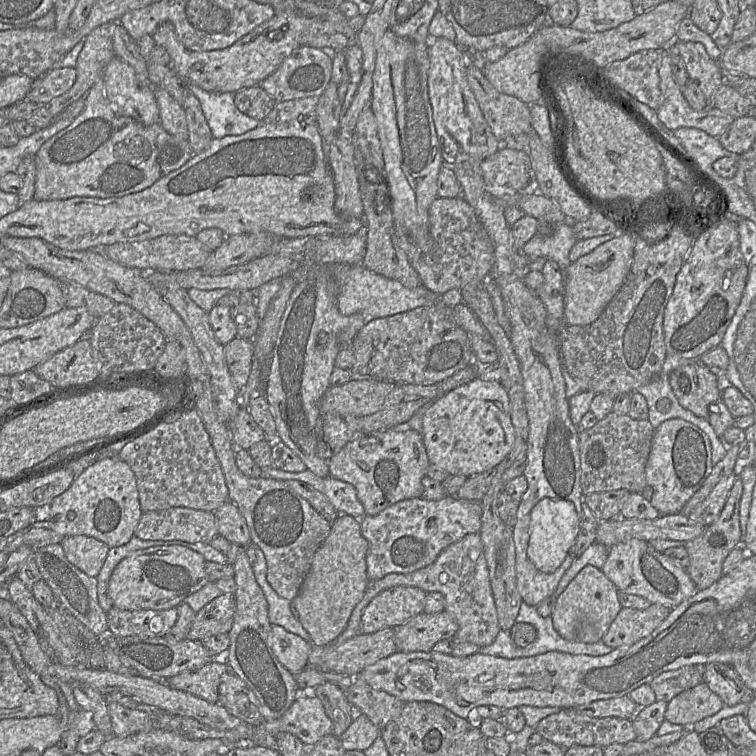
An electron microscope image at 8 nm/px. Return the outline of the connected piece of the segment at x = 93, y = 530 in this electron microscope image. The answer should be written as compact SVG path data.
M112 457L85 469L65 492L53 499L39 520L54 522L64 537L90 536L111 548L122 546L133 537L142 514L134 473L119 457Z

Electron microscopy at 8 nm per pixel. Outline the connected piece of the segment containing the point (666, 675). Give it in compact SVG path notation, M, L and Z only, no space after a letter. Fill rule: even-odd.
M694 665L663 672L650 682L656 700L669 702L679 693L703 682Z

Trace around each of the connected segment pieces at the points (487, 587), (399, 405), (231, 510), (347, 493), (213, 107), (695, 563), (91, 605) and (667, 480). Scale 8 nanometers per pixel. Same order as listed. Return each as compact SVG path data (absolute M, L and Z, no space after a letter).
M472 533L443 549L436 560L424 568L406 574L389 573L381 579L369 581L363 597L352 610L346 627L333 643L342 643L360 633L361 616L365 607L380 592L396 586L417 587L426 593L440 592L445 599L445 611L458 624L458 630L454 637L456 641L484 647L492 644L501 631L483 543L479 533Z
M470 364L449 378L430 385L394 383L376 378L353 378L341 386L330 387L320 402L322 415L330 412L345 417L348 427L358 433L384 431L403 424L429 401L477 378L476 368Z
M227 500L213 511L218 533L230 543L247 547L251 543L250 531L247 523L237 506Z
M270 466L261 469L261 477L308 483L328 498L339 515L350 515L360 525L366 515L364 507L357 497L355 487L331 476L319 477L308 469L302 472L286 472Z
M194 84L185 86L198 99L214 138L241 135L262 124L236 107L233 93L209 92Z
M737 477L717 520L710 526L706 527L705 531L700 536L693 540L689 540L684 544L689 555L689 565L686 568L686 571L698 590L710 587L723 575L722 568L725 558L732 549L741 546L739 506L742 496L742 488L742 480L740 477Z
M60 543L34 550L34 558L41 578L52 589L55 600L96 635L108 629L107 616L98 602L97 579L85 574L74 566L65 556Z
M681 418L668 419L654 431L645 474L653 488L650 504L661 514L677 514L701 487L712 470L711 443L696 425Z

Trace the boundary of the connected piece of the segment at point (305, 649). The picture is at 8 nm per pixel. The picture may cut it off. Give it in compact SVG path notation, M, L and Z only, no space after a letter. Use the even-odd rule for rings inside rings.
M271 625L271 649L277 660L293 675L310 665L312 644L283 627Z

